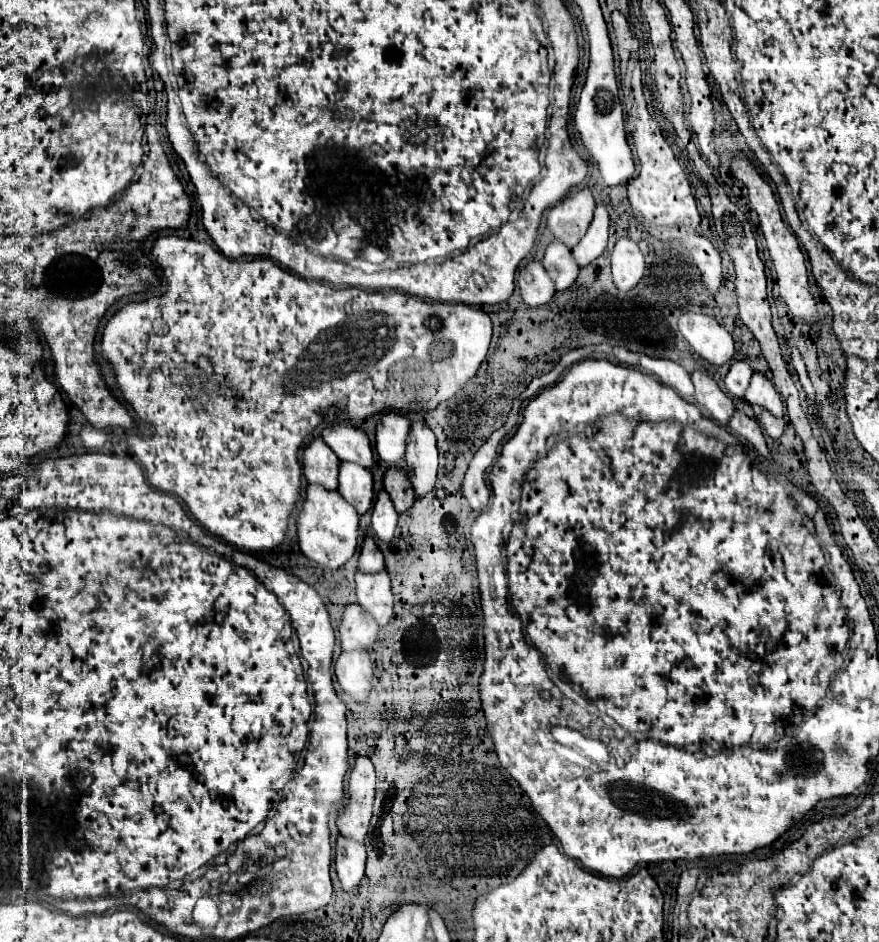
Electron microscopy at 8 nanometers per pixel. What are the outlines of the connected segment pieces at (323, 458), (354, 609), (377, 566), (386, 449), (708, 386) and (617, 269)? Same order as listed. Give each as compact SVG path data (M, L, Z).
M313 438L303 450L303 474L313 484L323 484L327 490L337 490L339 458L325 446L323 438Z
M357 602L349 604L343 612L341 626L339 626L339 638L343 644L343 650L355 650L355 648L371 648L371 644L377 640L379 624L361 610Z
M367 534L363 544L361 544L361 554L359 554L359 570L361 572L381 572L385 568L383 554L375 540Z
M397 412L381 414L377 424L375 448L387 466L403 466L405 438L409 434L411 422Z
M695 370L691 374L693 384L695 384L695 402L697 406L709 414L715 422L719 422L721 426L727 426L731 414L735 412L733 400L717 386L717 382L701 370Z
M621 238L611 252L613 282L621 294L629 292L645 272L645 258L633 240Z

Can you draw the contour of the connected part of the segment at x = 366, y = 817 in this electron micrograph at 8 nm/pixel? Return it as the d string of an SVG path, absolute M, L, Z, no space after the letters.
M357 756L349 778L349 800L337 810L337 828L343 836L365 840L373 816L375 768L367 756Z

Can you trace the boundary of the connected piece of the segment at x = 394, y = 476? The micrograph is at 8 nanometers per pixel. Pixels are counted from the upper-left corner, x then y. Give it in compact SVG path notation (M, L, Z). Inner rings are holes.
M389 468L385 472L383 486L389 492L389 496L391 496L397 512L407 512L411 508L411 504L415 502L413 486L411 486L409 476L405 474L405 470L401 470L401 468Z

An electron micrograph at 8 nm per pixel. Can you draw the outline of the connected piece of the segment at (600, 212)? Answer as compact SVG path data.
M597 204L593 222L587 230L587 234L579 240L579 244L573 248L573 256L579 266L587 266L595 258L599 258L607 246L609 236L609 212L605 204Z

